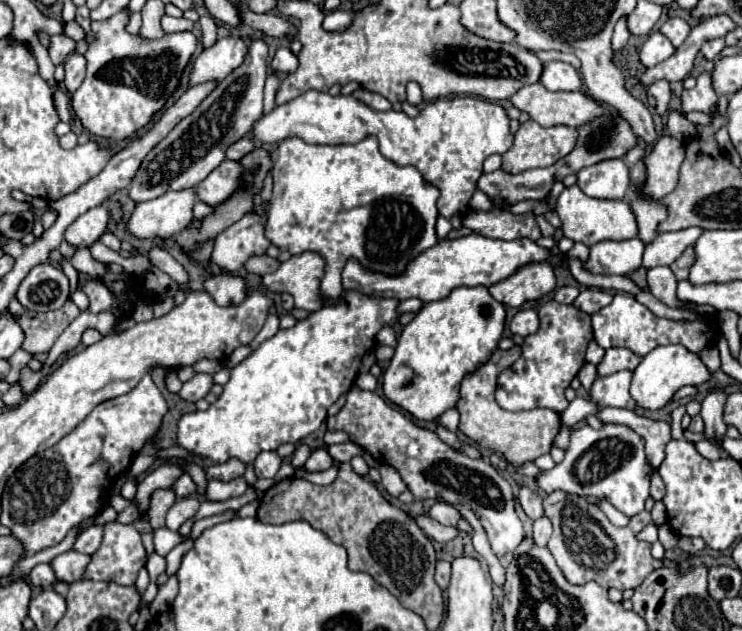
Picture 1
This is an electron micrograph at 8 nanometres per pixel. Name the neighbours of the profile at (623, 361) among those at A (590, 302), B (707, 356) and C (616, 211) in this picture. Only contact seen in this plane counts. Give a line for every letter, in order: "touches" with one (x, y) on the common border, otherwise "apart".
A: apart
B: apart
C: apart

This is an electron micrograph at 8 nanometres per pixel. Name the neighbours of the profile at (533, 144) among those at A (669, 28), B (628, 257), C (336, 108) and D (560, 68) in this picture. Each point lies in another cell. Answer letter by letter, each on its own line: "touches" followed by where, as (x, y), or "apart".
A: apart
B: apart
C: touches (511, 146)
D: apart

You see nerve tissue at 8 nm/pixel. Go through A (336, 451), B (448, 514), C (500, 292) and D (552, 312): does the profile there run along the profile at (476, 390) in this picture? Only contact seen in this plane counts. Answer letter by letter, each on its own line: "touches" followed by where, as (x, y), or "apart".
A: apart
B: apart
C: apart
D: touches (517, 410)

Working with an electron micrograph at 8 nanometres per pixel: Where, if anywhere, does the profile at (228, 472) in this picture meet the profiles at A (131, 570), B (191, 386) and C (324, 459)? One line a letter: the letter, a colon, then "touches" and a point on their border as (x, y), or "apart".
A: apart
B: apart
C: apart

